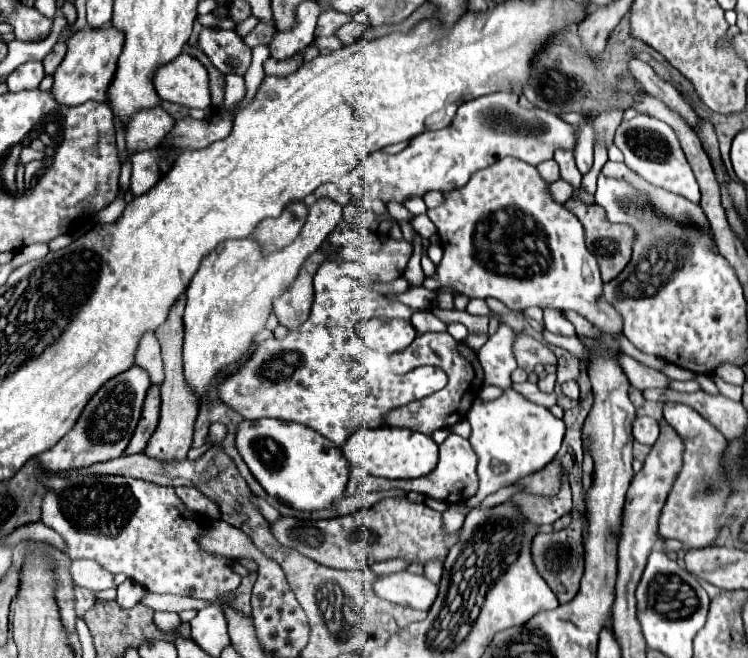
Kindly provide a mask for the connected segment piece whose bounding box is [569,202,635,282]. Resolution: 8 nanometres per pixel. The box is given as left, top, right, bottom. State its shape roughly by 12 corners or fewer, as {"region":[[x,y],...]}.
{"region":[[597,204],[569,210],[585,228],[603,282],[631,260],[633,228],[611,224]]}

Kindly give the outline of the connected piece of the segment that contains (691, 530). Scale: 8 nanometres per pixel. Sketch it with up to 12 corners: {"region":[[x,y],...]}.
{"region":[[691,406],[663,418],[683,438],[683,468],[659,534],[713,546],[731,496],[727,440]]}

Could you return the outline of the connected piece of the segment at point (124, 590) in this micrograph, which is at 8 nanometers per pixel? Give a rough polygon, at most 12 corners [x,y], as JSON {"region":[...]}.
{"region":[[133,580],[117,586],[117,602],[135,606],[147,590]]}

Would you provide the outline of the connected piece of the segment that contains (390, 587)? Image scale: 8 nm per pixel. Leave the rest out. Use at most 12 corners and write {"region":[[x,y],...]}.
{"region":[[411,572],[379,576],[379,598],[429,610],[439,586]]}

